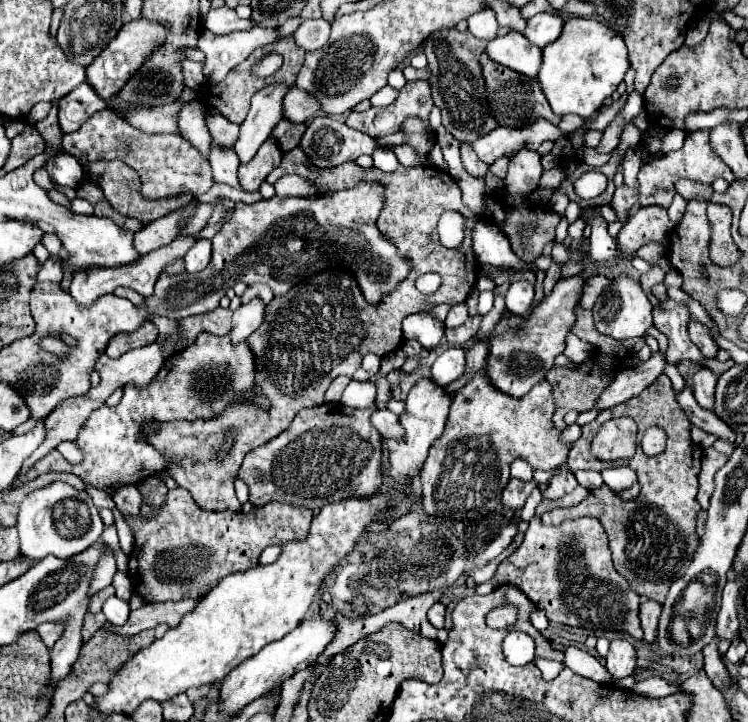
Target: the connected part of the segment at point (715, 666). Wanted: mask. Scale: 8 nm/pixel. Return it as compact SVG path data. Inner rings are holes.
M714 636L712 642L702 648L702 654L704 654L704 672L706 672L708 678L720 688L720 686L728 684L730 674L728 674L728 670L726 670L726 664L724 664L720 652L718 652L718 642L720 642L720 638Z

